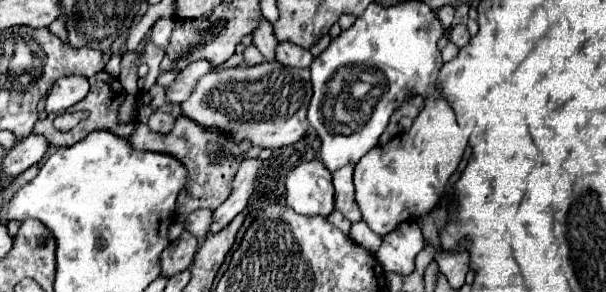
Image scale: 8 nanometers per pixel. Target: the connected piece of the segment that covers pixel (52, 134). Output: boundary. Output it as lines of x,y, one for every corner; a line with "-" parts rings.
98,72
98,74
94,74
94,76
90,78
90,92
88,92
88,96
86,96
84,100
80,100
78,104
74,104
74,106
68,110
68,112
86,110
86,112
88,112
88,118
80,120
80,124
78,124
74,130
70,130
70,132
66,132
66,134
60,134
60,132
56,132
54,126
52,126
52,120
56,118
56,114
48,114
48,118
38,120
38,122
34,124
34,132
32,132
32,134
38,134
38,136
42,134
42,136
46,138
46,142
48,142
50,146
56,146
56,148
72,146
72,144
76,144
78,140
84,140
90,132
102,130
102,128
108,128
108,132
114,132
116,136
130,136
130,132
132,132
132,128
134,128
134,122
132,122
132,124
120,124
120,122
118,122
118,108
120,108
120,104
124,102
124,98
126,98
126,94
124,94
124,88
120,88
120,82
118,82
116,78
112,78
108,72

